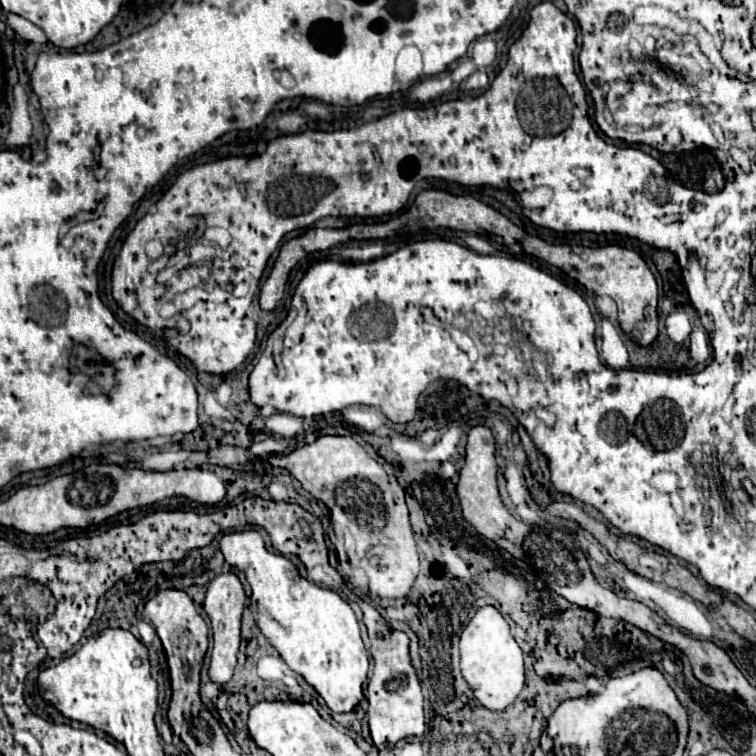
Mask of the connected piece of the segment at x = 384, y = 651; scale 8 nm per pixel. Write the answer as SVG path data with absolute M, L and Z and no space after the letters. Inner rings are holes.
M355 598L355 602L361 606L361 610L365 614L363 622L369 632L371 656L375 662L373 678L369 680L369 686L367 686L367 692L369 692L367 694L367 700L369 700L367 716L369 716L371 738L373 738L375 746L381 746L381 744L395 744L409 736L421 736L427 729L425 708L423 708L421 686L419 686L415 668L409 658L409 638L405 632L399 632L399 630L393 630L391 626L387 626L383 616L367 602L363 602L359 598Z

